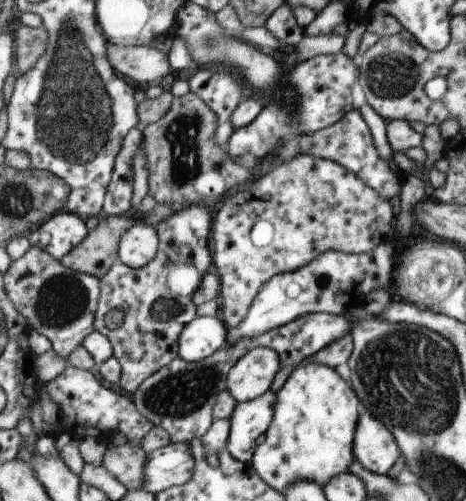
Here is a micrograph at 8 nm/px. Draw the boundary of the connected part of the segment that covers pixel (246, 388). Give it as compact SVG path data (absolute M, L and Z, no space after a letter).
M251 349L245 353L223 379L223 389L235 397L237 403L247 403L271 389L279 371L279 357L273 349Z

